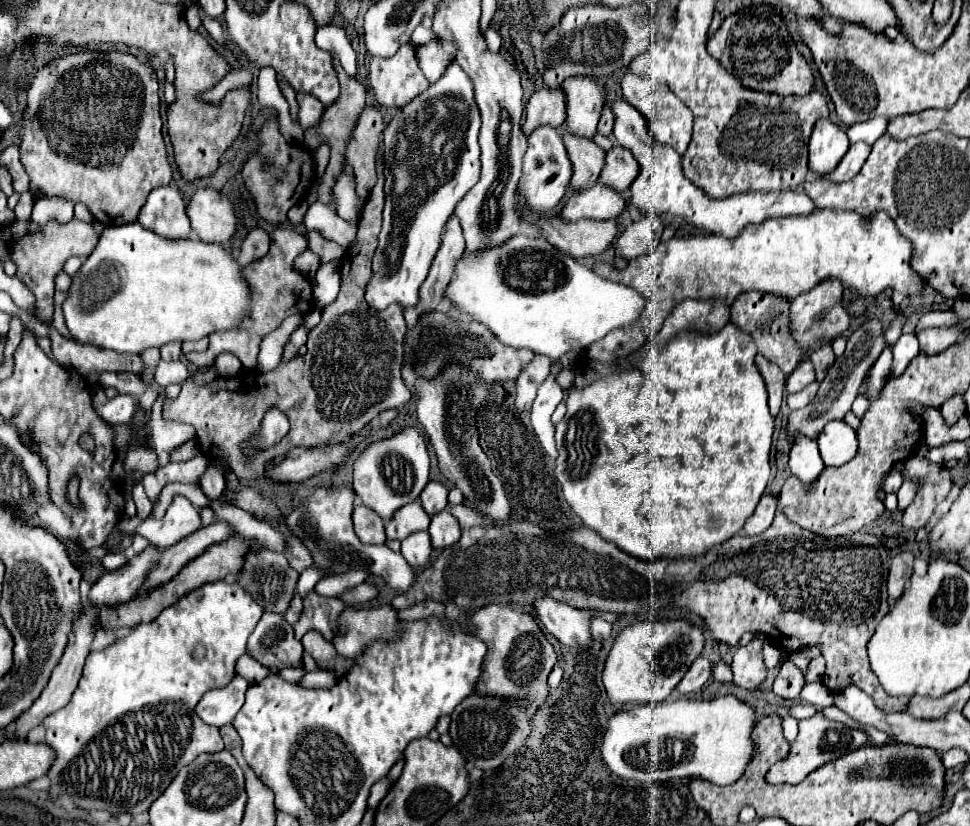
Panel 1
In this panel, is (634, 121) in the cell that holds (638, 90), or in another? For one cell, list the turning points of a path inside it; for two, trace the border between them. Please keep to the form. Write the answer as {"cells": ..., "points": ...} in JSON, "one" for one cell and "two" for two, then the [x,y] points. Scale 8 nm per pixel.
{"cells":"two","points":[[622,98],[633,105],[639,113],[643,114],[643,117],[647,120],[650,134],[654,135],[655,141],[670,145],[682,156]]}

